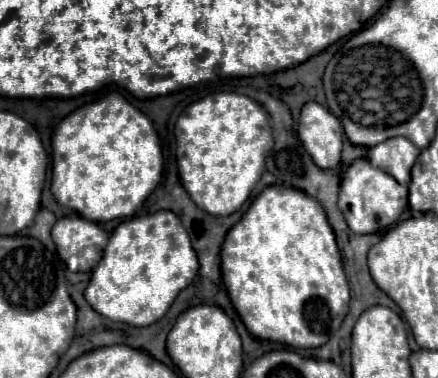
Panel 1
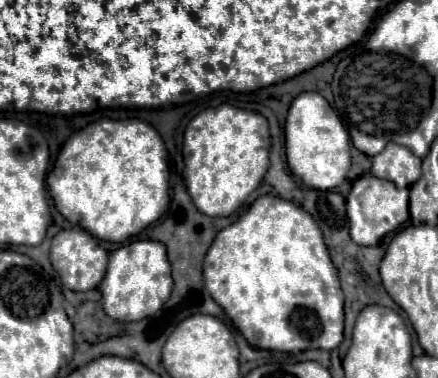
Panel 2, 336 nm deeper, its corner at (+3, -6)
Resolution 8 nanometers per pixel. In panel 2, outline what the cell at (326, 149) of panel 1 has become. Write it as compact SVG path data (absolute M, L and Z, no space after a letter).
M303 92L291 102L285 124L285 152L289 170L309 188L333 190L347 178L351 168L349 134L335 110L319 92Z

